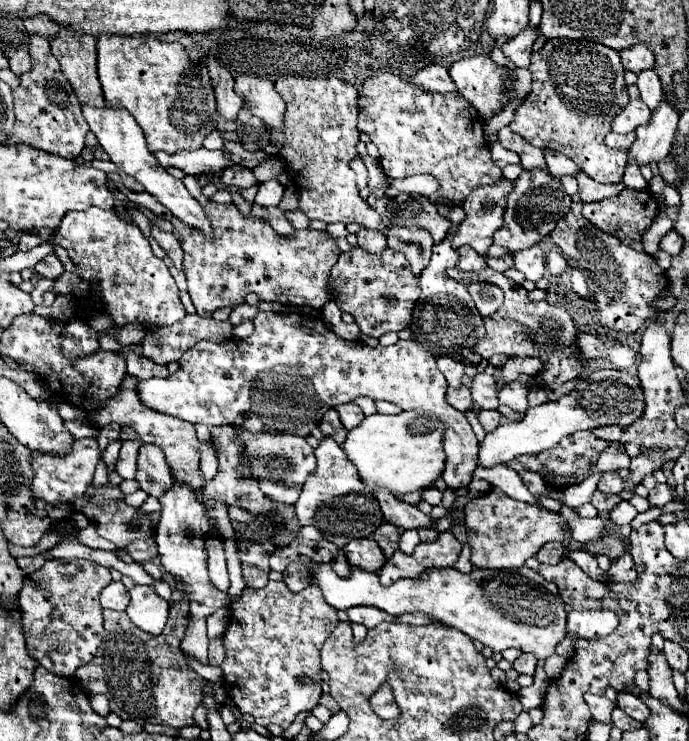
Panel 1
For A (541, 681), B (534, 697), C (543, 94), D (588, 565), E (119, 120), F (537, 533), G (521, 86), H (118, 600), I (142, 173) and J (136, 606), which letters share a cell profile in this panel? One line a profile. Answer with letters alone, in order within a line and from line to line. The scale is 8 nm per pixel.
A B
C
D
E I
F
G
H
J

